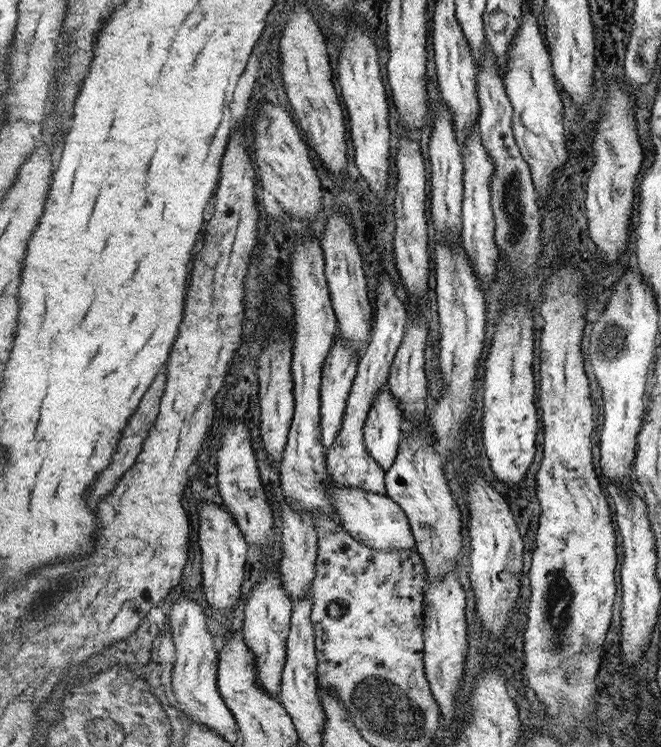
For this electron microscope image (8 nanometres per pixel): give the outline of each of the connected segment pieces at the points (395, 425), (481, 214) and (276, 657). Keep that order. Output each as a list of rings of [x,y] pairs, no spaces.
[[[385,384],[378,391],[369,410],[368,420],[365,421],[365,445],[385,471],[392,468],[397,460],[403,439],[405,425],[400,402],[398,396],[394,396],[394,392]]]
[[[477,122],[469,136],[465,146],[462,146],[464,182],[463,182],[463,201],[462,201],[462,226],[461,244],[469,252],[473,260],[474,271],[481,275],[483,290],[488,292],[488,284],[494,282],[496,276],[496,261],[498,261],[497,246],[495,243],[495,218],[491,209],[491,194],[489,180],[493,173],[493,162],[489,157],[488,151],[482,144]]]
[[[278,569],[264,572],[260,580],[254,583],[254,588],[246,602],[246,610],[244,610],[246,616],[242,636],[244,641],[252,647],[254,658],[256,658],[258,681],[269,694],[279,698],[285,662],[288,660],[289,628],[292,624],[293,612],[292,598],[289,598],[289,591]]]

